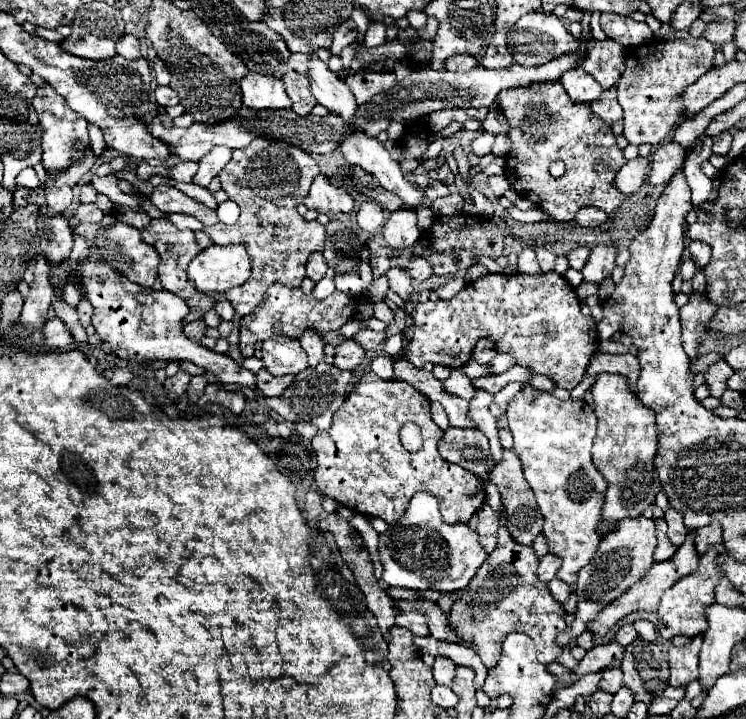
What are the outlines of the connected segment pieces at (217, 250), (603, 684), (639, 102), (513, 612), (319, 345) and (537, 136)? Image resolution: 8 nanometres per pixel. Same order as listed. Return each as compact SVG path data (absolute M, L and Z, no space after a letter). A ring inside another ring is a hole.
M212 245L196 255L188 265L188 277L202 293L224 293L248 279L252 271L252 259L248 249L238 245Z
M618 667L600 671L600 683L598 683L598 689L600 689L600 691L606 691L606 693L616 693L623 685L622 680L623 674Z
M704 37L686 39L654 39L634 47L626 55L626 69L618 81L618 103L624 109L624 137L630 145L658 145L680 121L682 111L678 95L704 75L714 61L714 45Z
M503 526L498 529L497 535L499 546L496 551L492 551L478 567L468 587L462 589L462 597L452 603L448 611L448 627L454 635L474 645L488 669L498 663L502 641L514 631L530 635L536 643L539 662L550 665L564 651L556 643L556 637L566 629L566 609L552 597L548 585L538 579L536 567L540 559L534 547L514 541L514 537Z
M306 329L302 335L300 335L300 345L302 349L306 351L308 355L308 363L312 367L316 367L316 363L320 363L324 359L324 335L320 331L314 331L314 329Z
M536 83L536 87L514 87L508 91L502 91L500 97L496 97L508 123L510 123L510 139L512 147L506 159L506 177L510 185L526 199L534 201L552 221L572 221L578 209L582 207L598 207L606 213L612 213L618 209L628 195L620 193L614 185L614 177L620 171L620 167L626 163L624 153L616 145L616 137L612 135L610 127L600 127L596 123L596 117L592 115L588 103L574 103L568 99L568 93L560 83ZM552 161L564 161L566 173L562 177L552 177L548 173L548 167Z

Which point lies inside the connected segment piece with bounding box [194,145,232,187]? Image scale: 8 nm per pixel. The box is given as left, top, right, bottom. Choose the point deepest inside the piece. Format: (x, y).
(210, 165)

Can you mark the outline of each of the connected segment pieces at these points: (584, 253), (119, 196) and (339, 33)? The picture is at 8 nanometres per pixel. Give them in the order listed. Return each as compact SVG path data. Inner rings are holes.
M578 247L578 249L570 251L566 257L570 259L570 267L574 267L574 269L582 271L582 267L584 267L584 265L586 265L586 261L588 261L588 255L590 255L588 247Z
M113 174L105 177L94 175L91 180L91 184L98 192L105 194L113 203L136 210L140 209L140 204L135 196L128 195L120 191L118 180Z
M346 19L344 23L340 23L334 31L334 39L332 39L332 47L330 47L330 53L340 57L342 49L352 43L356 39L356 23L352 19Z

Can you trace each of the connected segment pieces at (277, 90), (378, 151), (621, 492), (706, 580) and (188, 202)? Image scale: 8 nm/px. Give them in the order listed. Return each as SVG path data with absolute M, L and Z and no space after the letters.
M248 73L240 81L242 103L250 109L288 109L292 105L282 79L274 75Z
M344 135L340 151L348 163L362 167L374 175L386 191L398 195L404 201L404 209L416 211L424 203L422 191L404 177L400 163L390 157L378 139L366 135Z
M600 373L592 385L592 399L598 417L598 433L592 447L592 459L604 479L610 483L602 511L604 525L600 527L600 535L606 535L608 531L616 529L620 519L642 515L642 511L656 499L660 487L654 467L658 431L656 413L636 397L628 379L620 373Z
M714 549L706 551L700 557L700 567L692 575L680 579L674 587L670 587L662 595L660 609L658 609L658 633L662 639L672 639L676 635L696 637L706 631L708 623L704 619L704 607L714 601L714 589L716 589L718 581L722 579L722 575L716 569L716 563L718 563L718 553Z
M158 185L158 187L154 187L154 191L148 199L154 207L158 207L164 213L190 213L196 219L200 219L204 225L216 225L218 223L216 211L212 211L206 205L190 199L188 195L184 195L176 187Z

